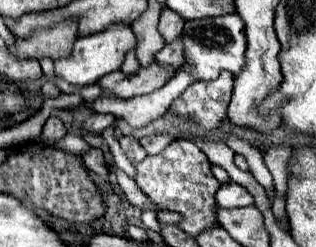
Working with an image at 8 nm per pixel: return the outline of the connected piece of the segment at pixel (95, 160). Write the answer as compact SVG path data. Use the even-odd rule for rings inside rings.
M90 148L82 154L82 160L84 160L84 166L94 172L94 174L100 174L100 176L108 176L108 168L106 168L106 162L104 162L104 156L102 156L102 150L100 148Z

